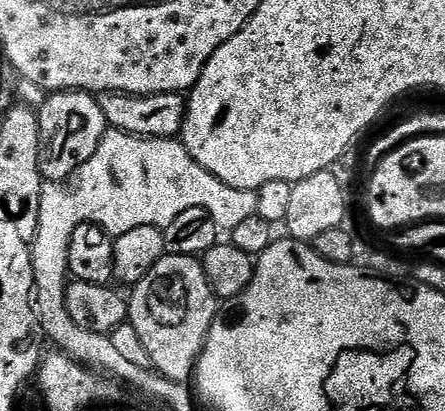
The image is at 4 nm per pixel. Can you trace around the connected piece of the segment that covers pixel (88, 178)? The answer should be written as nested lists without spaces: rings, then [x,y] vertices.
[[[112,129],[106,130],[99,149],[91,153],[91,161],[82,165],[70,179],[63,183],[46,182],[42,186],[37,233],[31,244],[35,310],[40,330],[49,334],[58,352],[114,380],[120,381],[125,376],[127,361],[113,348],[109,336],[79,329],[79,325],[71,321],[71,313],[67,313],[65,289],[71,233],[84,223],[98,223],[114,237],[131,233],[131,229],[143,225],[164,229],[183,209],[207,209],[218,229],[232,233],[235,225],[257,213],[257,193],[235,189],[207,173],[177,139],[143,139]]]

